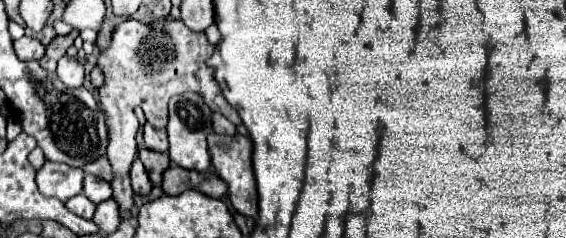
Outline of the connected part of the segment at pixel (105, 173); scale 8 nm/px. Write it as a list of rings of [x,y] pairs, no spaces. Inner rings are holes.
[[[100,156],[100,158],[96,158],[94,162],[86,164],[86,166],[84,166],[84,172],[86,172],[86,174],[94,174],[94,176],[106,180],[106,182],[110,182],[110,178],[112,178],[112,168],[110,168],[110,162],[108,162],[106,156]]]

